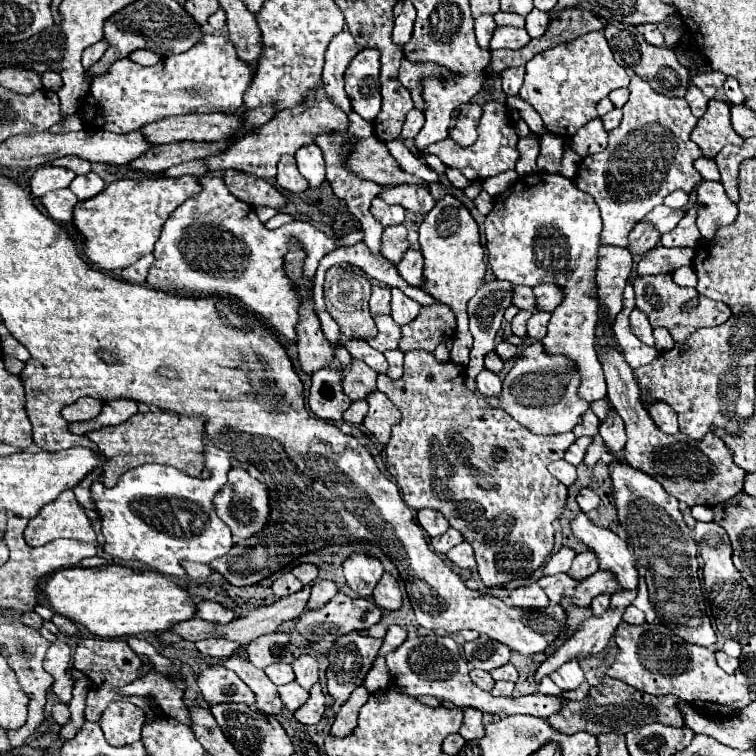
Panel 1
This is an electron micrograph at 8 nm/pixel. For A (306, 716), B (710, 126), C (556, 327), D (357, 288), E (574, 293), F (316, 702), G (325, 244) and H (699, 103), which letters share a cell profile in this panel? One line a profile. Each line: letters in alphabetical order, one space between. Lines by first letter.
A F
B
C E
D
G
H

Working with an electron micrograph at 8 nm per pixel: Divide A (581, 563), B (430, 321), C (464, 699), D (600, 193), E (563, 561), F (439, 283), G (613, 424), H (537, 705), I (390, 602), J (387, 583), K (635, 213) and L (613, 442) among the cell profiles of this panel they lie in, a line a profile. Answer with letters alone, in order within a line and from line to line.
A
B
C H
D K
E
F
G L
I J

